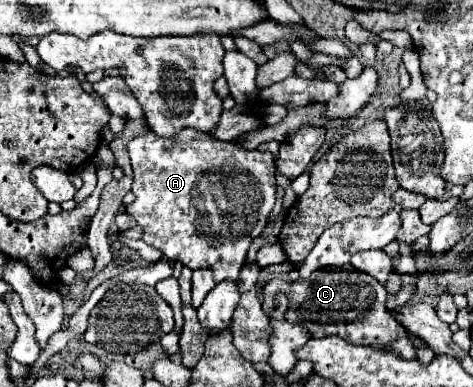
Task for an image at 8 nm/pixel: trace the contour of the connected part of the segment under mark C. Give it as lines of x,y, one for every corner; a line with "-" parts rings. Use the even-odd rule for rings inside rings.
342,266
342,268
320,268
314,272
308,280
298,282
282,282
278,278
272,278
264,284
264,302
262,310
270,316
274,312
274,296
278,292
286,292
286,298
290,300
290,310
286,310
286,322
298,324
306,328
312,338
322,338
330,334
338,334
348,342
354,344
370,344
370,346
390,346
392,350
398,350
404,358
416,358
412,340
386,310
386,290
384,286
374,280
372,276
358,272
356,268

